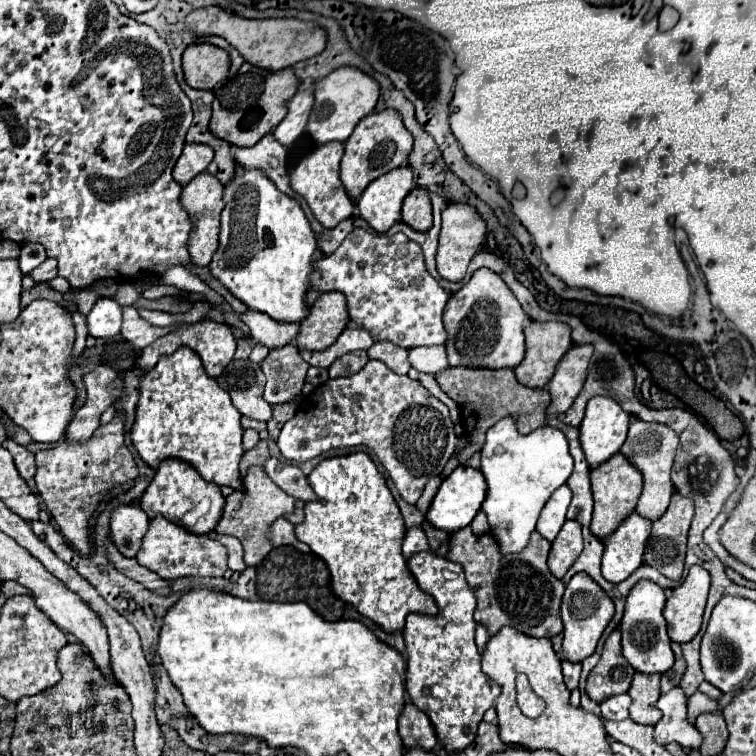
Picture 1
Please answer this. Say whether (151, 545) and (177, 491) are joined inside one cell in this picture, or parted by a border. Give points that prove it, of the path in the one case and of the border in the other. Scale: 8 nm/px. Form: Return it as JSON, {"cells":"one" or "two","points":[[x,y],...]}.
{"cells":"two","points":[[150,519],[156,519],[156,516],[162,515],[174,524],[194,534],[210,534]]}

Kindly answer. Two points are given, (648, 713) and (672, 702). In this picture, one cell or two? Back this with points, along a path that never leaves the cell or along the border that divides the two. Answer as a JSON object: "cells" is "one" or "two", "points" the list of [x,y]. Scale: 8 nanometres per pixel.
{"cells":"two","points":[[654,726],[662,719],[663,716],[662,711],[658,710],[657,707],[657,703],[660,699],[661,694]]}

